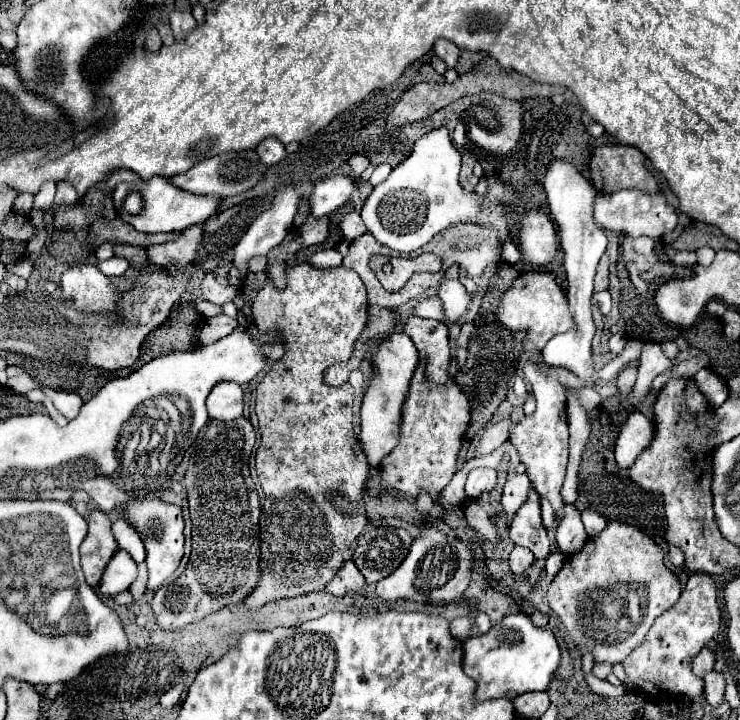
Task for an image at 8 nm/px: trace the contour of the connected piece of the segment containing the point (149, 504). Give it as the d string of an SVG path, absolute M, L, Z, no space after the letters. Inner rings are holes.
M157 497L133 499L125 505L123 519L133 523L145 541L145 547L147 547L145 563L149 569L147 589L155 591L175 573L175 569L179 567L179 561L183 557L183 513L181 513L181 507L169 505Z

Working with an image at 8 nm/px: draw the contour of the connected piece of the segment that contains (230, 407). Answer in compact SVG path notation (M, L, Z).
M217 383L207 397L209 417L215 421L233 421L243 415L243 389L237 383Z

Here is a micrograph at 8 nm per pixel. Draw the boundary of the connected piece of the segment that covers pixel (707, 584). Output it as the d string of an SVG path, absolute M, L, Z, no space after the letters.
M705 573L689 575L679 601L653 623L643 643L623 661L625 673L635 683L627 691L653 703L681 697L689 697L691 701L699 699L703 695L703 679L691 671L691 659L717 635L719 627L721 613L717 607L715 581Z

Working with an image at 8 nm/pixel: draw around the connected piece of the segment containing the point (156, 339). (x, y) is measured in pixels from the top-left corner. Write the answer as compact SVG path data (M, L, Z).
M191 303L173 307L169 323L163 323L157 329L153 329L141 343L141 355L139 355L137 363L131 367L131 371L139 369L141 365L145 365L147 361L151 361L155 357L161 357L161 355L167 355L173 351L193 349L195 333L201 327L201 321L203 321L203 317L195 311L195 305L191 305Z

